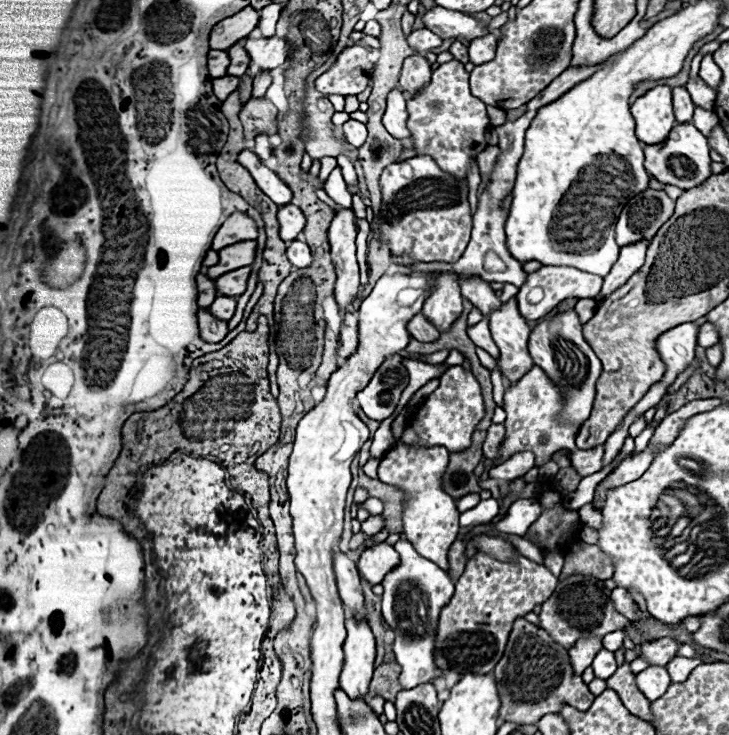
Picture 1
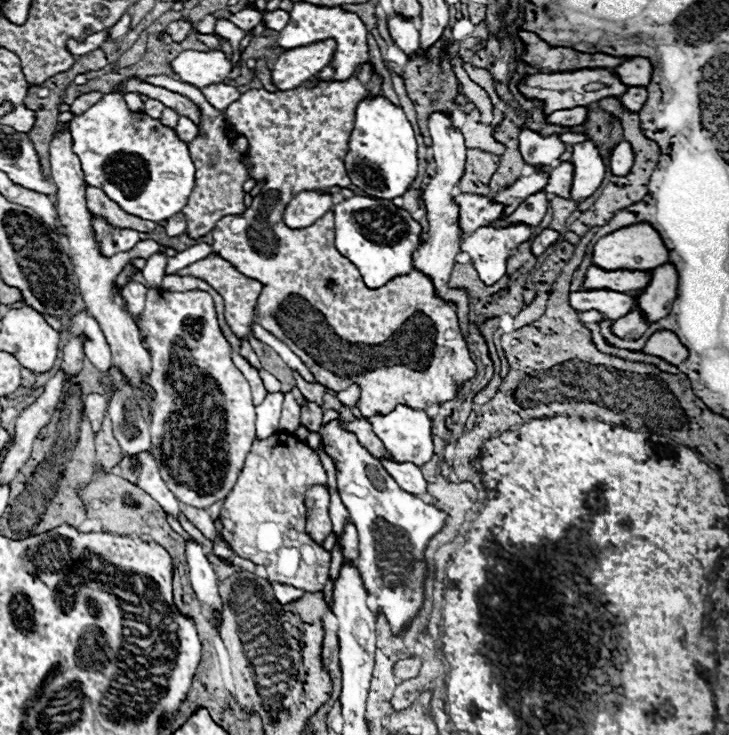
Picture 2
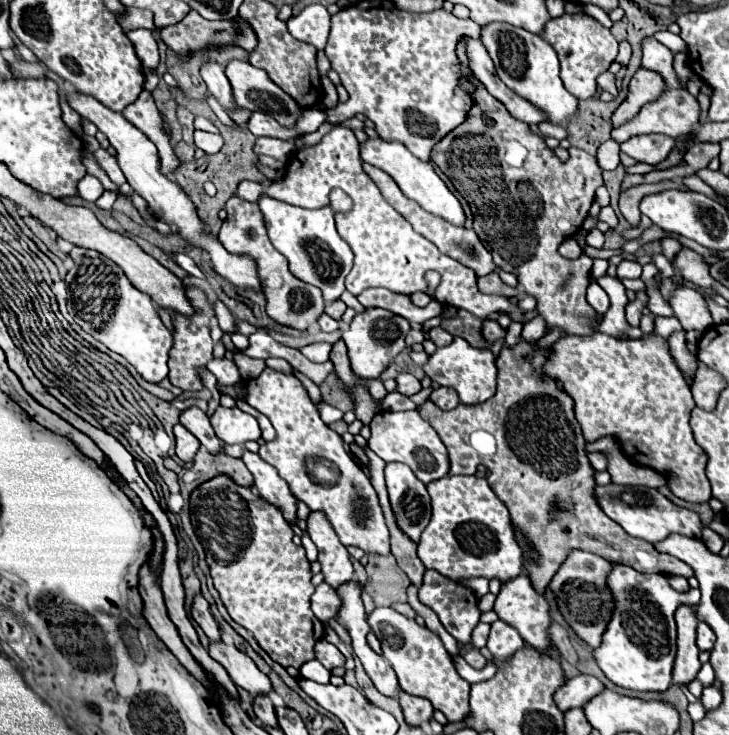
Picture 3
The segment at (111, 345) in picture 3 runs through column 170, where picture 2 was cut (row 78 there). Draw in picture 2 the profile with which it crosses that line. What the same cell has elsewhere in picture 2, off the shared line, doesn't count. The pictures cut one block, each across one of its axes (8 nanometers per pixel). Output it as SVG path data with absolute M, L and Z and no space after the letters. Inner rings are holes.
M306 2L294 4L292 20L284 28L284 32L280 32L278 44L282 48L290 50L290 48L298 48L298 46L304 46L304 44L310 44L310 42L318 42L318 40L326 40L326 38L334 38L336 44L338 44L336 60L332 60L332 64L330 64L330 66L336 68L336 74L334 74L332 80L350 78L354 74L354 70L356 70L356 64L370 60L368 44L366 44L366 38L368 38L366 26L362 24L362 20L356 14L344 12L338 6L326 8L326 6L312 6L312 4L306 4Z

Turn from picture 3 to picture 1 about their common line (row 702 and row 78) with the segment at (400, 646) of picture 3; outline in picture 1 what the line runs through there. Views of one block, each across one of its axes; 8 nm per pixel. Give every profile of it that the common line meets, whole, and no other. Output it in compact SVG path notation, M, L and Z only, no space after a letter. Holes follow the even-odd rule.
M458 60L440 64L438 70L432 72L430 84L408 100L408 130L418 152L432 156L444 172L450 172L460 180L464 180L470 160L484 150L484 132L488 128L490 120L486 104L470 94L468 72Z

